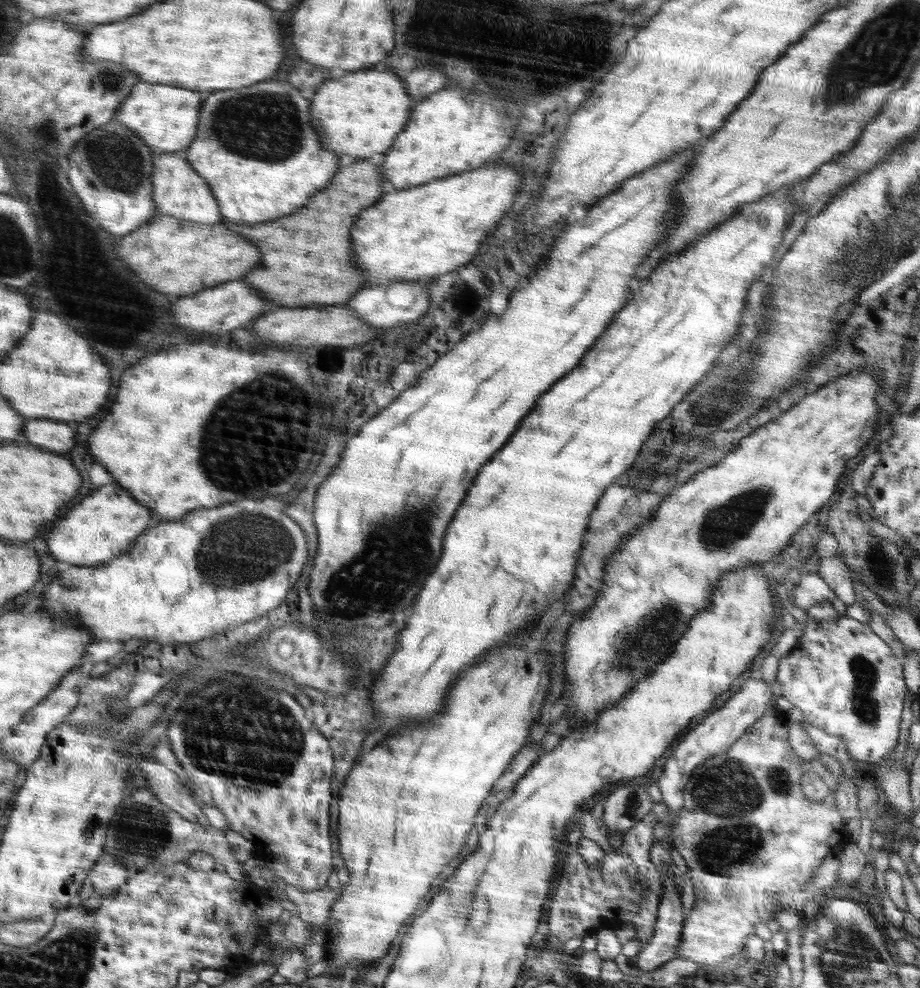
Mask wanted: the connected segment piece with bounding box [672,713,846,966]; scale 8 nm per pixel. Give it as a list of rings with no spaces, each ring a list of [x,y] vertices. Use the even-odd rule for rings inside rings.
[[[766,713],[766,714],[763,714],[763,716],[762,716],[762,718],[760,718],[760,719],[759,719],[759,720],[758,720],[758,721],[757,721],[757,722],[756,722],[756,723],[755,723],[755,724],[754,724],[754,725],[753,725],[753,726],[752,726],[752,727],[751,727],[751,728],[750,728],[750,729],[748,729],[748,730],[747,730],[747,732],[746,732],[746,733],[745,733],[745,734],[744,734],[744,735],[743,735],[743,736],[742,736],[742,737],[741,737],[741,738],[740,738],[740,739],[739,739],[739,740],[738,740],[738,741],[737,741],[737,742],[736,742],[736,743],[735,743],[735,744],[734,744],[734,745],[732,745],[732,746],[731,746],[731,748],[730,748],[730,749],[729,749],[729,750],[728,750],[728,751],[727,751],[727,752],[726,752],[726,753],[721,753],[721,754],[718,754],[718,755],[715,755],[715,756],[712,756],[712,758],[710,758],[710,759],[708,759],[708,760],[705,760],[705,761],[704,761],[704,762],[702,762],[702,764],[699,764],[699,765],[698,765],[698,766],[696,766],[696,768],[694,768],[694,769],[695,769],[695,770],[694,770],[694,771],[693,771],[693,772],[692,772],[692,775],[691,775],[691,776],[690,776],[690,779],[689,779],[689,780],[688,780],[688,781],[687,781],[687,784],[686,784],[686,787],[685,787],[685,788],[684,788],[684,791],[683,791],[683,796],[682,796],[682,797],[684,797],[684,806],[682,806],[682,810],[680,810],[680,814],[678,814],[678,818],[676,818],[676,824],[674,824],[674,829],[673,829],[673,836],[672,836],[672,840],[673,840],[673,847],[674,847],[674,848],[675,848],[675,849],[676,849],[676,851],[678,851],[678,854],[680,854],[680,856],[681,856],[681,857],[682,857],[682,858],[683,858],[683,859],[684,859],[684,862],[685,862],[685,863],[686,863],[686,866],[687,866],[687,867],[688,867],[688,870],[689,870],[689,876],[690,876],[690,878],[691,878],[691,881],[692,881],[692,882],[693,882],[693,885],[694,885],[694,888],[693,888],[693,889],[694,889],[694,894],[695,894],[695,898],[696,898],[696,900],[695,900],[695,901],[694,901],[694,904],[693,904],[693,906],[692,906],[692,908],[691,908],[691,909],[690,909],[690,910],[689,910],[689,911],[687,911],[687,912],[686,912],[686,915],[685,915],[685,920],[684,920],[684,922],[683,922],[683,928],[682,928],[682,934],[681,934],[681,935],[682,935],[682,940],[680,940],[680,946],[678,946],[678,954],[676,954],[676,957],[684,957],[684,959],[688,959],[688,960],[692,960],[692,962],[695,962],[695,963],[696,963],[696,964],[703,964],[703,965],[713,965],[713,966],[720,966],[720,965],[721,965],[721,964],[723,964],[723,963],[724,963],[724,962],[726,962],[726,963],[729,963],[729,957],[730,957],[730,956],[733,956],[733,955],[734,955],[734,954],[738,954],[738,952],[741,952],[741,951],[742,951],[742,950],[743,950],[743,945],[744,945],[744,942],[746,942],[746,938],[748,938],[748,936],[752,936],[752,934],[754,934],[754,926],[756,926],[756,924],[765,924],[765,923],[766,923],[766,922],[768,922],[768,920],[774,920],[774,919],[775,919],[775,918],[776,918],[776,912],[782,912],[782,910],[784,910],[784,908],[782,908],[782,906],[780,906],[780,904],[779,904],[779,903],[778,903],[778,902],[777,902],[777,901],[776,901],[776,899],[774,899],[774,896],[776,896],[776,894],[788,894],[788,892],[802,892],[802,890],[804,890],[804,889],[805,889],[805,888],[808,888],[808,887],[809,887],[809,885],[810,885],[810,884],[809,884],[809,882],[808,882],[808,880],[810,880],[810,878],[812,878],[812,877],[814,877],[814,876],[815,876],[815,874],[816,874],[816,871],[817,871],[817,869],[818,869],[818,868],[819,868],[819,866],[820,866],[820,865],[821,865],[821,864],[822,864],[822,862],[823,862],[823,861],[824,861],[824,859],[825,859],[825,858],[826,858],[826,857],[827,857],[827,856],[828,856],[828,855],[829,855],[829,854],[830,854],[830,855],[833,855],[833,854],[835,854],[835,853],[836,853],[836,850],[837,850],[837,848],[838,848],[838,846],[839,846],[839,845],[840,845],[840,844],[838,844],[838,842],[841,842],[841,844],[843,844],[843,845],[842,845],[842,846],[843,846],[843,847],[844,847],[844,846],[845,846],[845,841],[840,841],[840,840],[839,840],[839,839],[838,839],[838,838],[832,838],[832,834],[840,834],[840,836],[844,836],[844,834],[842,834],[842,832],[846,832],[846,822],[844,822],[844,819],[845,819],[845,818],[844,818],[844,817],[842,817],[842,815],[840,815],[840,811],[838,811],[838,809],[836,809],[836,797],[834,797],[834,795],[832,795],[832,793],[836,793],[836,792],[837,792],[837,789],[838,789],[838,788],[839,788],[839,776],[835,776],[835,775],[834,775],[834,774],[831,774],[831,773],[830,773],[830,772],[829,772],[829,771],[828,771],[828,770],[827,770],[827,769],[826,769],[826,767],[824,767],[824,765],[822,765],[822,763],[819,763],[819,762],[818,762],[818,760],[816,760],[816,759],[812,759],[812,760],[804,760],[804,759],[800,759],[800,758],[799,758],[799,757],[798,757],[798,756],[797,756],[797,755],[796,755],[796,754],[795,754],[795,753],[794,753],[794,750],[793,750],[793,749],[792,749],[792,748],[791,748],[791,745],[790,745],[790,744],[789,744],[789,738],[790,738],[790,737],[789,737],[789,726],[790,726],[790,723],[788,723],[788,722],[787,722],[787,721],[786,721],[786,720],[785,720],[785,719],[784,719],[784,718],[783,718],[783,717],[782,717],[782,716],[780,716],[780,715],[779,715],[779,714],[777,714],[777,715],[776,715],[776,714],[774,714],[774,713],[771,713],[771,714],[768,714],[768,713]],[[806,772],[807,772],[807,773],[816,773],[816,774],[818,774],[818,776],[819,776],[819,777],[820,777],[820,778],[821,778],[821,779],[822,779],[822,780],[823,780],[823,781],[824,781],[824,783],[825,783],[825,784],[826,784],[826,787],[827,787],[827,786],[828,786],[828,788],[829,788],[829,789],[830,789],[830,790],[831,790],[831,791],[832,791],[832,793],[831,793],[831,794],[828,794],[828,795],[827,795],[827,796],[826,796],[826,797],[825,797],[825,798],[824,798],[824,799],[823,799],[823,800],[821,800],[821,801],[819,801],[819,802],[814,802],[814,801],[812,801],[812,800],[810,800],[810,799],[808,799],[808,798],[807,798],[807,797],[806,797],[806,795],[804,795],[804,793],[803,793],[803,792],[802,792],[802,786],[801,786],[801,785],[800,785],[800,780],[801,780],[801,778],[802,778],[802,776],[803,776],[803,774],[806,774]]]

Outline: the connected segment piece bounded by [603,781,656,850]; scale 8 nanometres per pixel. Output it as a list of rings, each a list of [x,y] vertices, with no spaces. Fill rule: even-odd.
[[[628,782],[626,784],[620,784],[620,786],[613,788],[614,792],[610,794],[603,802],[603,820],[608,826],[608,840],[610,840],[610,845],[618,850],[622,843],[622,836],[636,824],[640,822],[646,814],[654,808],[656,805],[650,796],[646,792],[646,785],[640,782]]]

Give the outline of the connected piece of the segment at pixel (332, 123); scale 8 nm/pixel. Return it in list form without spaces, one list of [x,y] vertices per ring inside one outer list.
[[[366,70],[366,72],[350,72],[344,78],[330,80],[320,86],[318,94],[312,98],[312,127],[316,128],[320,143],[326,148],[338,152],[340,158],[348,156],[358,159],[380,158],[394,144],[394,138],[406,128],[410,120],[410,104],[412,97],[398,74],[390,70]]]

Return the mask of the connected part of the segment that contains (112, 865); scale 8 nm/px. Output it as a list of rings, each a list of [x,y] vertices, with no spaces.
[[[105,855],[87,874],[87,878],[92,882],[94,892],[101,899],[104,896],[114,896],[118,892],[118,888],[127,884],[130,874],[122,862]]]

